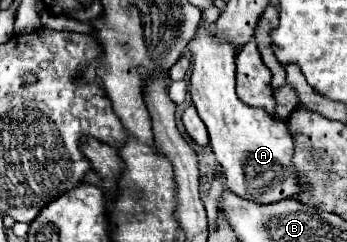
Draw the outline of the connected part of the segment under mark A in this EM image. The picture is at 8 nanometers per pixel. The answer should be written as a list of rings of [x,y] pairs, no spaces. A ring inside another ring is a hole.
[[[199,24],[195,36],[187,42],[191,52],[191,100],[209,130],[211,150],[223,168],[227,188],[241,198],[269,204],[297,194],[299,184],[291,168],[293,136],[285,122],[271,118],[263,108],[251,108],[235,94],[235,46],[221,42]]]

